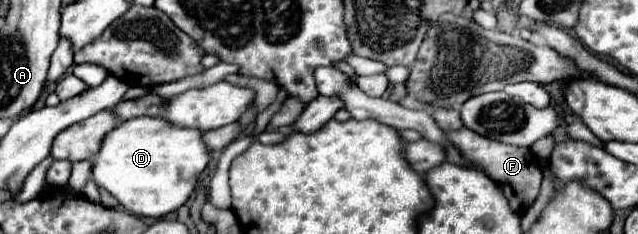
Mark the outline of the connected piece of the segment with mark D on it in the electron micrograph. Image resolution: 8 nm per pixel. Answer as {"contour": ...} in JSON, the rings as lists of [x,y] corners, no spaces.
{"contour":[[[132,118],[126,122],[120,122],[112,132],[108,132],[102,138],[100,150],[96,152],[92,162],[92,178],[94,182],[104,188],[108,194],[112,194],[118,204],[136,216],[150,216],[150,218],[162,218],[168,212],[178,210],[194,192],[194,186],[198,182],[200,172],[210,162],[210,156],[206,152],[206,146],[202,144],[202,132],[194,128],[174,128],[166,124],[162,118]]]}

